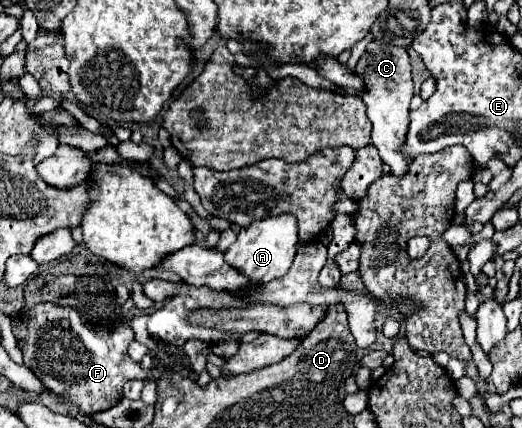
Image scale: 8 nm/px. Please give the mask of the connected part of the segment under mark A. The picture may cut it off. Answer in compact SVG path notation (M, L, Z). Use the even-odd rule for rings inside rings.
M277 215L265 217L261 221L253 221L251 225L239 229L237 241L225 251L225 261L235 269L243 271L253 281L273 281L283 277L297 253L297 223L293 215Z

